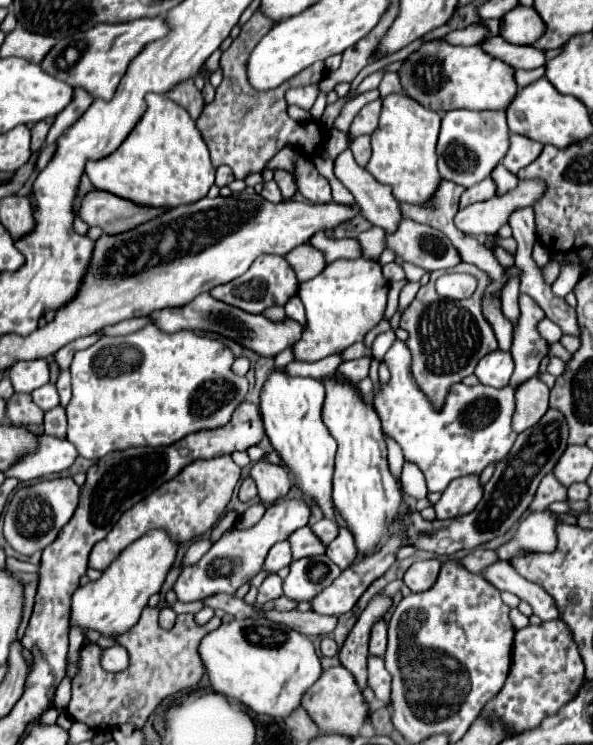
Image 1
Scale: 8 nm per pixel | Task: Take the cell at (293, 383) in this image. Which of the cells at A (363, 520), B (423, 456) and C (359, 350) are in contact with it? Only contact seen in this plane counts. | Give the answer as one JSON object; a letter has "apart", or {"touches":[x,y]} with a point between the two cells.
{"A":{"touches":[333,439]},"B":"apart","C":"apart"}

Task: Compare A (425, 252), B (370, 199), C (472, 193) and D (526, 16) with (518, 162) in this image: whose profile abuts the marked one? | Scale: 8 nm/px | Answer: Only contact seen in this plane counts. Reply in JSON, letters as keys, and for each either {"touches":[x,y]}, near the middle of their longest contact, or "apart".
{"A":"apart","B":"apart","C":"apart","D":"apart"}

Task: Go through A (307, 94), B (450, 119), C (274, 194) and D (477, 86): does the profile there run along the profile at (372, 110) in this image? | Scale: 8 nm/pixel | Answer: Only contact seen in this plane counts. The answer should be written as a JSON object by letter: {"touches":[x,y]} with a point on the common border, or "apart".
{"A":"apart","B":"apart","C":"apart","D":"apart"}

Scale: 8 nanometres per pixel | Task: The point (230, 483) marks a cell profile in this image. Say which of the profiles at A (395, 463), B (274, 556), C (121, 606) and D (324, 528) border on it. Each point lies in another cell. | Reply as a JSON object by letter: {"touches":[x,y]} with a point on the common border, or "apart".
{"A":"apart","B":"apart","C":{"touches":[140,537]},"D":"apart"}

